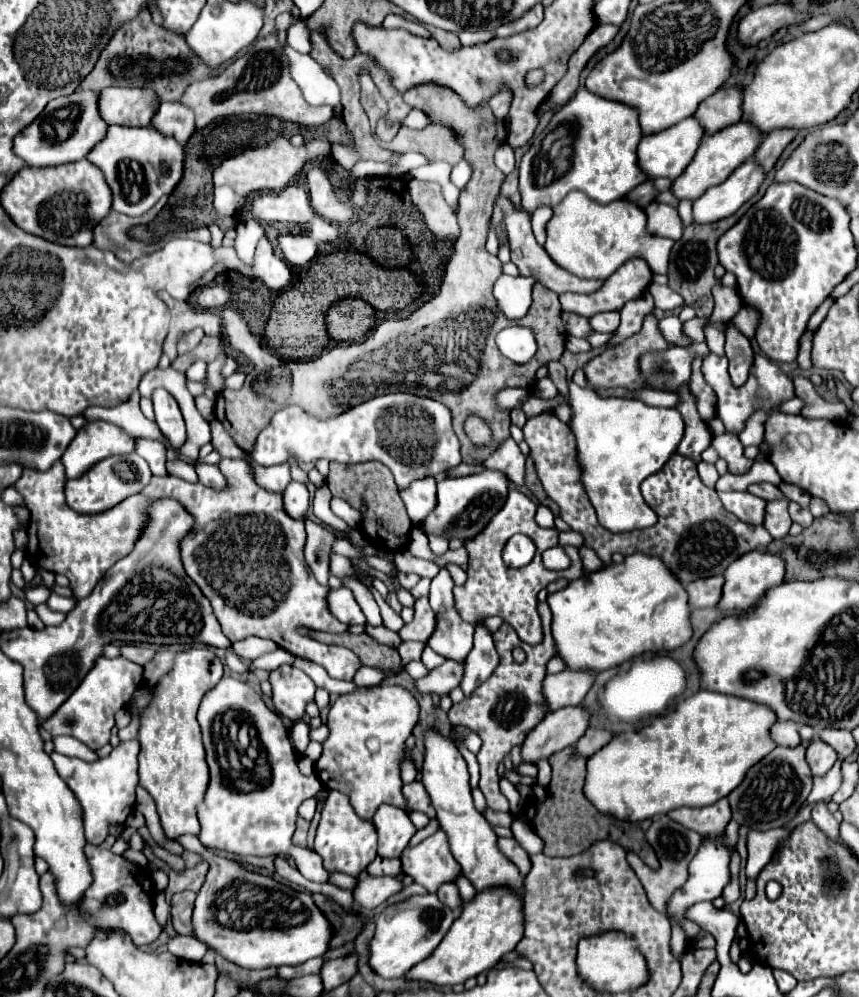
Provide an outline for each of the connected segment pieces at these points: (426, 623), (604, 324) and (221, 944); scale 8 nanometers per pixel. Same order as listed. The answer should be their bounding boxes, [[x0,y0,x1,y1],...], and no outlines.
[[399,598,435,642],[589,311,620,333],[193,856,333,968]]

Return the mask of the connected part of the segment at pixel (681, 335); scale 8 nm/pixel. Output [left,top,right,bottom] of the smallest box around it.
[659,316,693,346]

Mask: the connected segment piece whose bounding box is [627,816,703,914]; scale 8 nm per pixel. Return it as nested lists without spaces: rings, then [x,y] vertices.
[[[657,816],[657,818],[651,822],[651,826],[649,826],[649,830],[647,830],[645,834],[647,834],[649,844],[655,848],[655,852],[657,852],[657,856],[659,856],[659,862],[661,862],[659,870],[651,870],[651,868],[649,868],[643,860],[639,860],[639,856],[635,856],[633,852],[627,852],[627,862],[629,862],[629,866],[635,870],[637,878],[641,880],[641,884],[643,884],[643,888],[645,888],[645,892],[647,892],[647,898],[649,898],[651,906],[653,906],[657,912],[665,912],[665,914],[667,914],[667,900],[671,898],[671,894],[673,894],[677,888],[681,888],[681,886],[685,884],[685,880],[687,880],[687,866],[689,866],[689,862],[693,860],[695,852],[699,850],[699,844],[703,844],[703,836],[699,836],[699,834],[693,832],[693,830],[683,828],[681,824],[673,822],[673,820],[667,818],[667,816]]]

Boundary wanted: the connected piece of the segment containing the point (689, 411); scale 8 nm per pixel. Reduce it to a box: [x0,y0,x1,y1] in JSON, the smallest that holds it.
[677,386,713,462]

